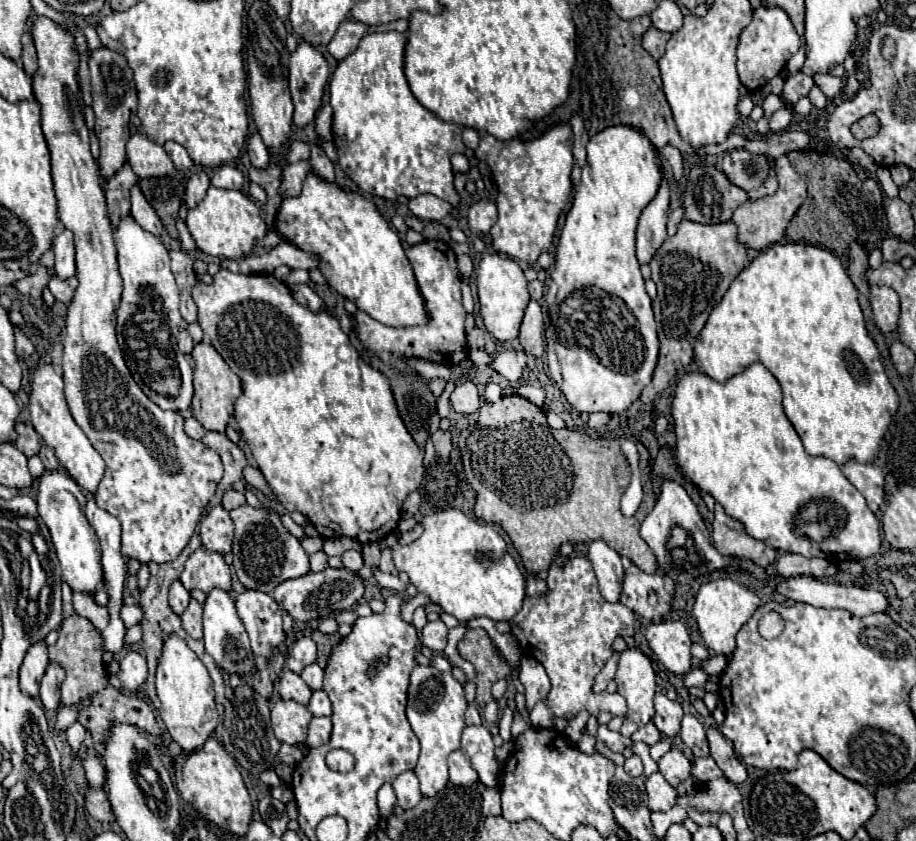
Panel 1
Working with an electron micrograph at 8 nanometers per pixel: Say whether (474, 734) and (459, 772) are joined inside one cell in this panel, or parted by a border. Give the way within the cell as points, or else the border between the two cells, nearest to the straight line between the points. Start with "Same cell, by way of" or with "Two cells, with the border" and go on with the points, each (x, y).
Two cells, with the border (461, 750), (462, 753), (464, 753), (464, 755), (467, 755), (467, 758), (470, 760), (471, 768), (474, 768), (475, 772), (478, 772), (479, 782)

